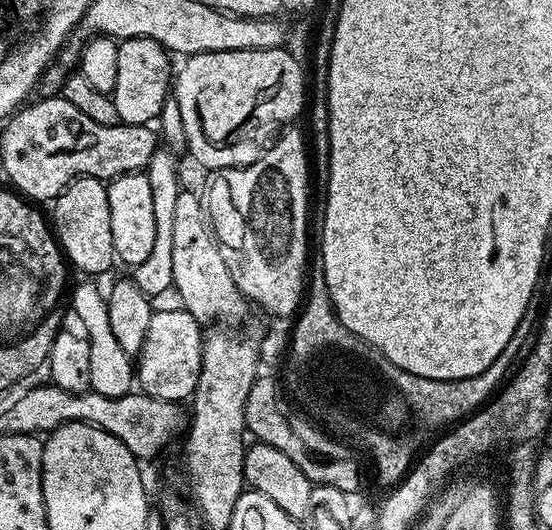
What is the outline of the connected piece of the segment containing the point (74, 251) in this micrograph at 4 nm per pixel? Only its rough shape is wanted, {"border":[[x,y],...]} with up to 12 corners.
{"border":[[88,175],[53,200],[53,234],[84,276],[116,266],[107,183]]}

